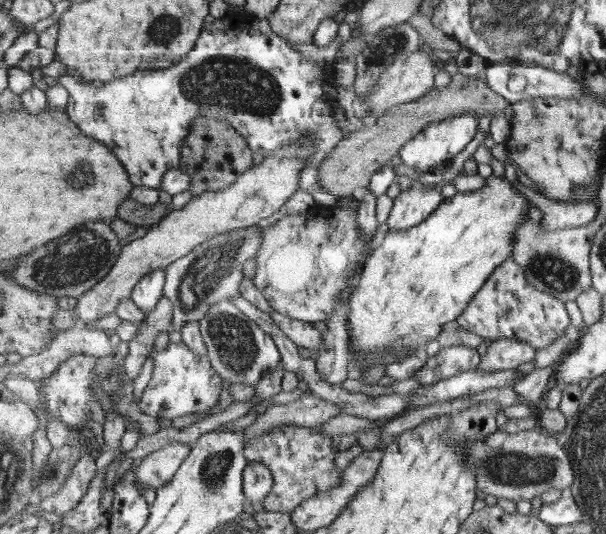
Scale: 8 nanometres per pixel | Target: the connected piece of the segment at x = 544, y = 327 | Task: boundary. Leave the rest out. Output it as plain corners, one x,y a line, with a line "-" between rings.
511,256
497,267
457,322
487,342
510,338
529,342
536,350
541,350
551,346
559,336
563,337
567,326
571,324
571,318
562,300
531,287
524,268

